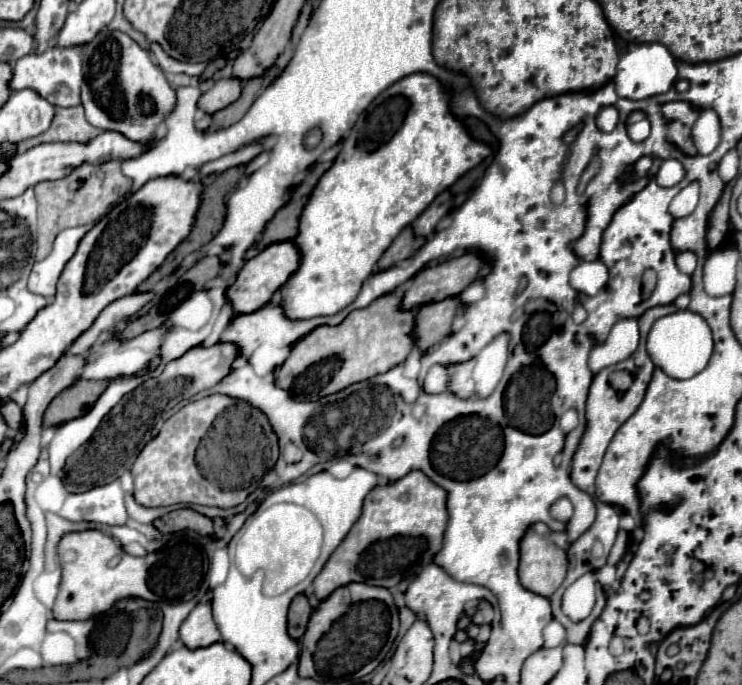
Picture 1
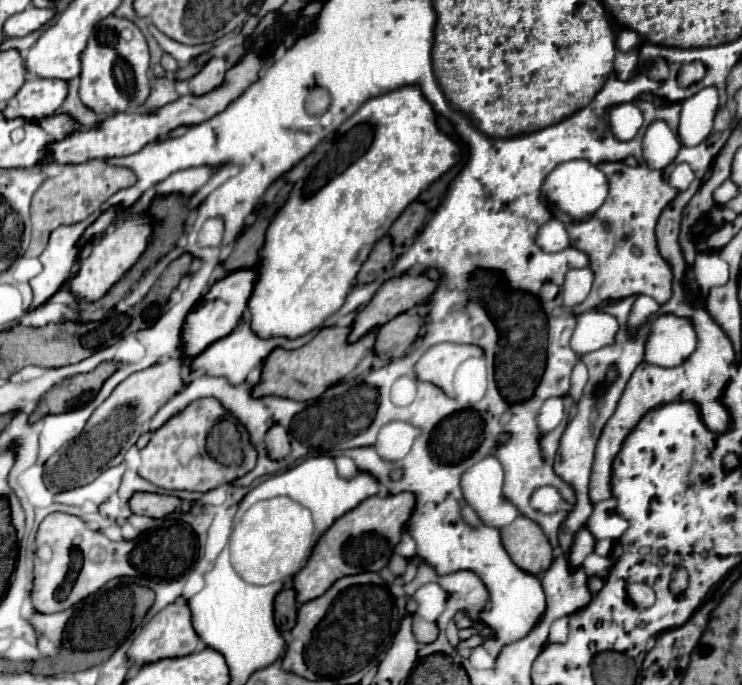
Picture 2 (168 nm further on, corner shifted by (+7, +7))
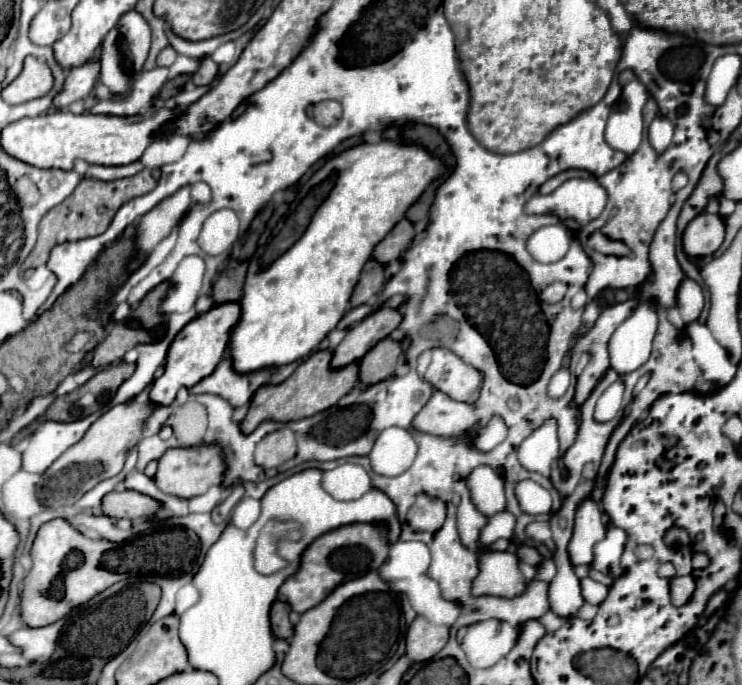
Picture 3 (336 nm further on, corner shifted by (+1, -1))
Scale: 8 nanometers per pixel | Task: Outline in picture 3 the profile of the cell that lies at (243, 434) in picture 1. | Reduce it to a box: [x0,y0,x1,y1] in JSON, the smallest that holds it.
[155,443,227,499]

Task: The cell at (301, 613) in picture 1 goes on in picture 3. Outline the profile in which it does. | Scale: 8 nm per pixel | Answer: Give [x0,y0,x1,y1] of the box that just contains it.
[271,601,293,639]

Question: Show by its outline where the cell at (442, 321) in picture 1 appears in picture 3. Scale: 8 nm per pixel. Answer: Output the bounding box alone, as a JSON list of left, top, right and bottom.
[359,339,403,383]

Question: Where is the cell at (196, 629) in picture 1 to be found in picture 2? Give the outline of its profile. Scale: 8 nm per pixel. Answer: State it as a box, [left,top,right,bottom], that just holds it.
[127,601,203,669]

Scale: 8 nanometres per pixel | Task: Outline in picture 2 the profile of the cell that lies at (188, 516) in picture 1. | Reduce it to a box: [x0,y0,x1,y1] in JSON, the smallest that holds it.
[129,493,179,519]

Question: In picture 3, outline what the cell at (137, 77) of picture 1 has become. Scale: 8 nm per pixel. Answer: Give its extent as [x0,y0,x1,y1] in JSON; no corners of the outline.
[99,11,151,97]

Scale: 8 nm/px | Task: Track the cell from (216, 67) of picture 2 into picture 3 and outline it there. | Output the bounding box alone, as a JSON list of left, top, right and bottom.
[193,57,219,85]

